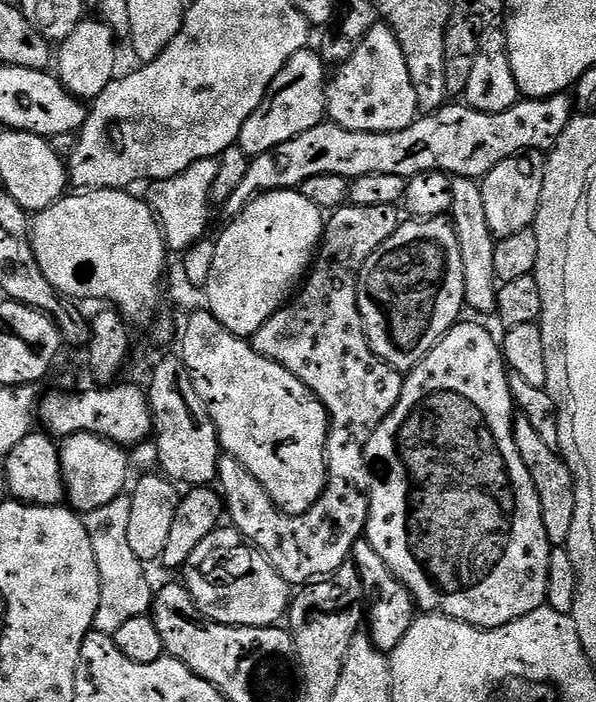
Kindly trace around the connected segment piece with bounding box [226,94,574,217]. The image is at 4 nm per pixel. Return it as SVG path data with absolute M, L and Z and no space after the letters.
M561 94L547 96L544 100L524 98L510 106L510 110L502 110L498 114L479 112L463 102L448 102L434 114L421 115L410 126L406 126L406 130L394 130L390 134L355 132L325 122L314 126L314 130L306 130L306 134L298 134L298 138L290 138L290 142L282 142L274 150L266 150L266 154L251 157L246 178L242 178L238 190L230 194L226 205L227 215L233 217L242 214L244 207L264 192L299 189L300 184L306 182L306 178L314 178L314 174L338 174L349 178L366 174L398 174L411 178L423 172L447 172L453 178L481 181L486 174L490 174L490 170L494 170L494 166L498 166L498 162L506 162L506 158L517 156L520 152L552 149L562 130L566 130L566 126L572 121L573 115L573 97Z

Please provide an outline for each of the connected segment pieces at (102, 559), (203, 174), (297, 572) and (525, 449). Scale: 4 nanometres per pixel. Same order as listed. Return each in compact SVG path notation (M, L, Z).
M125 494L98 506L98 510L83 513L86 534L90 534L90 546L94 546L94 562L98 562L98 574L102 594L98 602L95 631L115 637L116 632L130 618L149 615L154 595L153 585L148 585L145 565L134 558L130 550L130 495Z
M211 157L193 159L192 164L174 178L153 181L146 199L156 213L169 249L180 252L194 245L206 232L210 218L213 184L219 163Z
M349 203L335 209L327 217L324 236L320 239L320 247L302 287L291 302L279 308L266 322L262 322L262 326L258 326L256 333L250 337L254 351L290 370L290 374L303 382L328 411L328 483L324 485L324 492L318 502L314 502L314 506L310 506L310 510L301 516L287 516L264 493L264 488L254 476L227 454L220 457L215 479L227 519L232 519L229 520L231 527L239 530L244 539L269 560L288 585L303 586L312 580L319 580L321 576L329 576L338 570L338 566L349 563L349 560L356 565L366 597L366 635L377 650L385 654L392 653L402 638L406 638L406 630L410 630L416 621L418 609L407 586L389 570L382 558L378 558L378 550L374 550L374 546L362 538L368 527L368 468L364 464L364 451L374 430L378 430L390 410L394 410L402 394L404 376L382 358L378 358L366 338L362 314L358 310L358 282L362 266L366 266L370 254L374 254L374 250L378 250L378 246L382 246L382 242L386 242L386 238L390 238L390 234L394 234L401 223L402 212L395 204L358 206Z
M517 415L515 425L514 438L518 454L536 487L538 502L542 506L542 526L546 526L546 538L554 546L567 545L570 526L574 526L574 510L578 506L571 470L557 449L542 442L542 437L534 431L534 426L530 426L530 422L526 422L524 416Z

